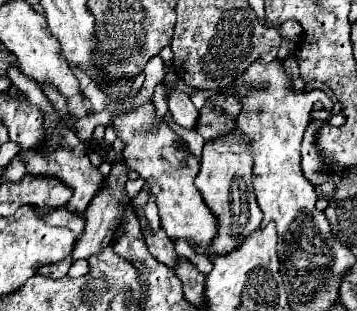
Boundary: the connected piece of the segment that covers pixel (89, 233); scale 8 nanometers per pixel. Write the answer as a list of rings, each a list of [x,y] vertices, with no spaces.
[[[115,160],[111,162],[111,172],[109,176],[105,178],[101,190],[95,194],[95,198],[91,200],[89,208],[87,208],[87,228],[83,232],[83,236],[79,238],[79,244],[75,244],[75,252],[71,254],[73,260],[77,258],[89,258],[93,256],[95,252],[101,252],[113,238],[115,230],[119,228],[119,222],[121,222],[121,214],[123,214],[123,208],[125,204],[129,202],[129,194],[125,190],[125,182],[129,180],[129,168],[121,162],[121,160]]]

